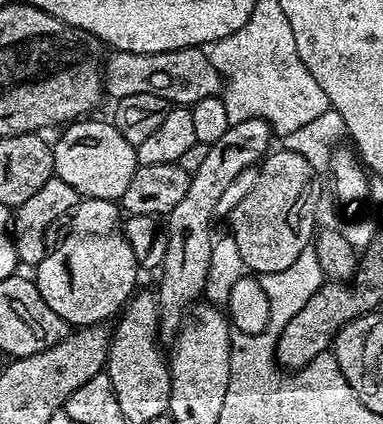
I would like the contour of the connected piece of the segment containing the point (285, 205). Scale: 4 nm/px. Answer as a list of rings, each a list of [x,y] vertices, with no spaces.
[[[283,147],[277,149],[277,153],[269,152],[260,161],[256,169],[254,188],[244,196],[242,203],[238,203],[238,207],[234,207],[230,215],[230,235],[234,243],[238,243],[240,264],[256,275],[286,271],[286,267],[290,267],[290,263],[294,263],[294,259],[298,259],[302,252],[291,217],[304,188],[314,177],[314,170],[302,155]]]

